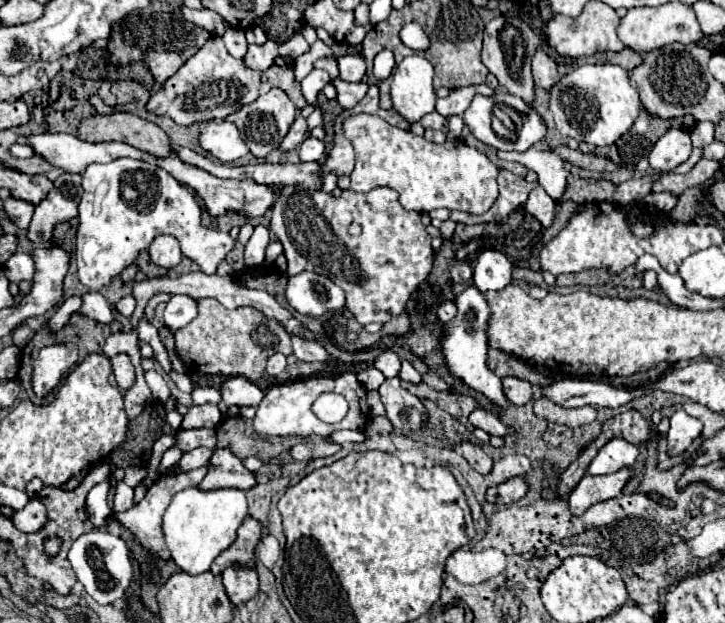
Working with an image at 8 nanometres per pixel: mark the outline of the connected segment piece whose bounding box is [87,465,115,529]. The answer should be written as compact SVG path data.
M115 465L109 473L109 481L103 481L103 483L97 483L89 493L87 493L87 517L89 521L103 529L107 525L107 521L111 519L111 507L107 505L107 493L109 493L109 487L113 483L113 473L115 473Z

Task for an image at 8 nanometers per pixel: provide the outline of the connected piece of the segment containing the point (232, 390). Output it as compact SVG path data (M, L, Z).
M229 377L223 385L221 385L221 395L223 395L223 405L259 405L263 399L263 391L253 385L251 381L247 381L245 377Z

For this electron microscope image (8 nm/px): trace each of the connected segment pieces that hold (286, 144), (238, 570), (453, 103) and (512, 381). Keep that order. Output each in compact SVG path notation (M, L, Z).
M297 117L295 123L291 125L289 133L287 133L285 139L281 141L279 149L281 149L281 151L293 151L293 149L297 149L297 147L305 141L305 133L307 133L307 121L305 121L303 117Z
M253 565L229 567L223 571L221 577L223 577L227 597L231 599L233 605L253 599L259 591L259 579L257 579L257 571Z
M477 85L477 87L461 87L461 89L453 89L449 93L449 97L445 99L437 99L437 105L435 105L435 111L441 113L443 117L451 117L451 115L461 115L475 93L481 93L481 95L491 95L495 91L491 91L487 85Z
M503 377L503 391L511 405L525 405L533 397L531 385L517 377Z

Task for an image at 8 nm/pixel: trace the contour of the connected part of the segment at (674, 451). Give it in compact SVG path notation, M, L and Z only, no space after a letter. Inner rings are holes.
M683 409L675 411L671 417L671 427L667 433L667 455L675 457L689 449L697 437L701 437L701 421L687 415Z

